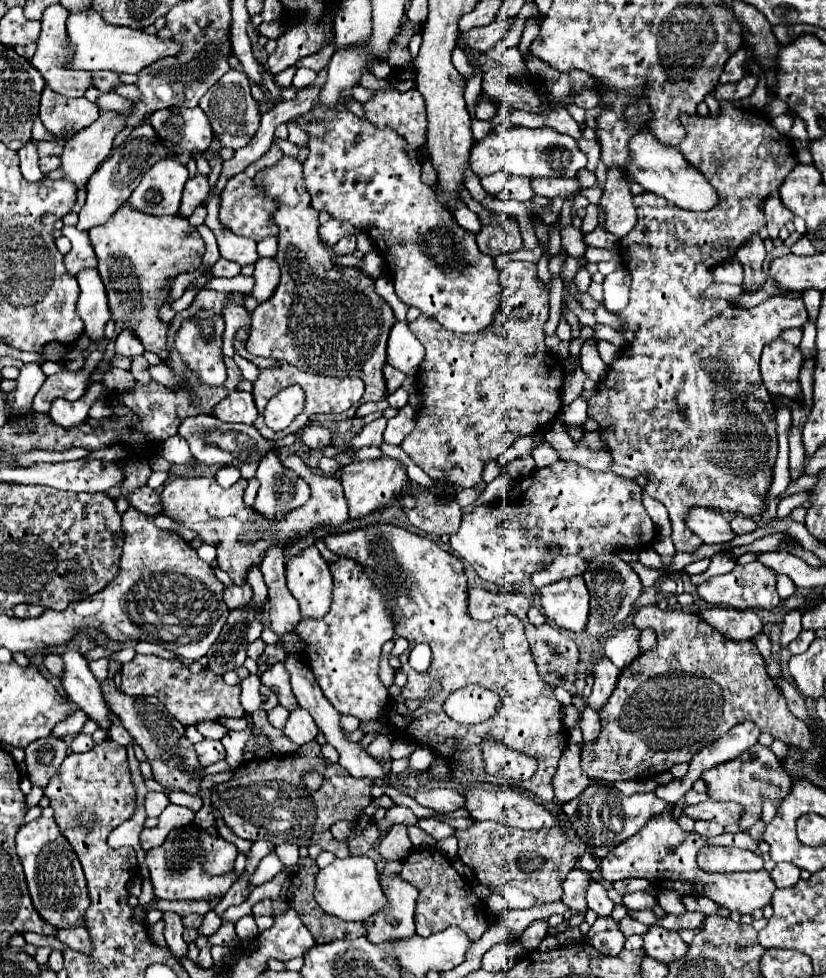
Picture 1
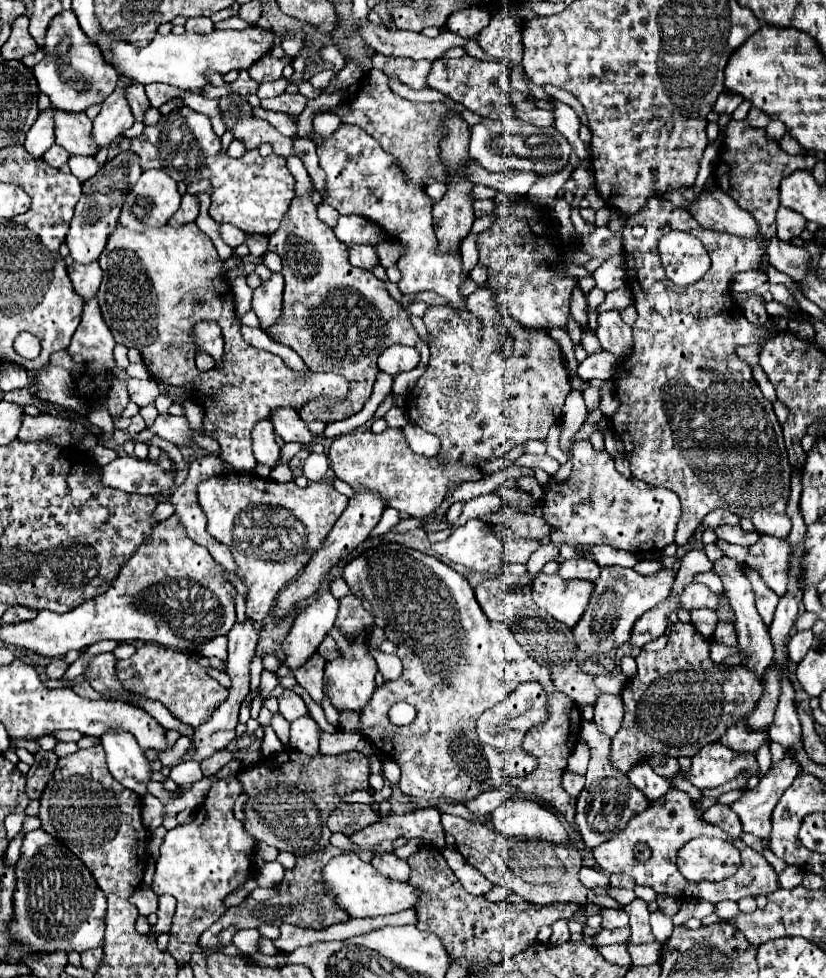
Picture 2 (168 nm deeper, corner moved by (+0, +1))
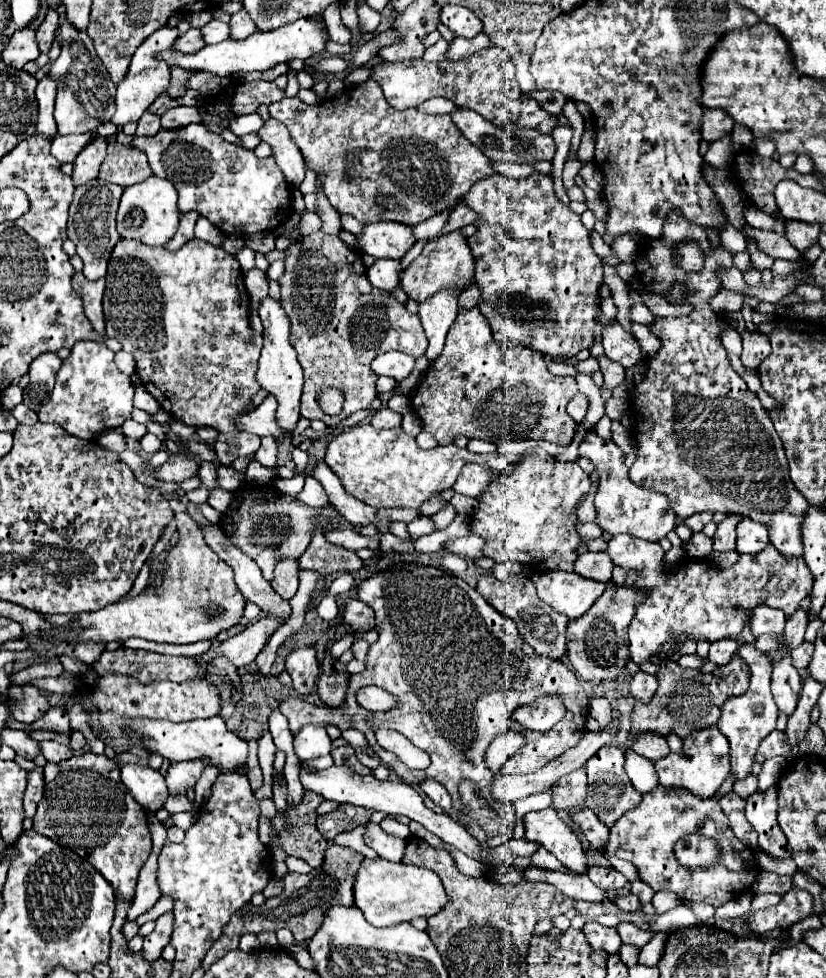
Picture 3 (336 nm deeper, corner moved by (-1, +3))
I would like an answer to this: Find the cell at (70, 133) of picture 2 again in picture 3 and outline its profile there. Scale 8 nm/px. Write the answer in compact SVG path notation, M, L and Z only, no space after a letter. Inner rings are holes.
M95 134L93 140L83 148L83 152L79 152L79 156L75 158L73 166L73 180L75 180L75 186L81 186L81 184L87 184L89 180L97 178L97 172L99 172L99 164L103 162L105 158L105 152L107 150L107 142L103 136Z

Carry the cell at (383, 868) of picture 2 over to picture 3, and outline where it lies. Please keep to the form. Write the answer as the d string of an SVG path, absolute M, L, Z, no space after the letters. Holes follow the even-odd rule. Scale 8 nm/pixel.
M369 826L363 838L365 838L365 844L379 854L379 858L389 862L401 862L405 852L405 840L399 840L383 832L381 826Z

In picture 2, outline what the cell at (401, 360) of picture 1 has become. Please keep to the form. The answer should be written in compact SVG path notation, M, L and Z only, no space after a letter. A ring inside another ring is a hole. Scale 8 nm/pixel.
M394 344L388 350L384 350L378 358L378 368L390 376L400 374L400 372L408 372L412 368L416 368L420 362L420 354L416 348L410 346L400 346Z

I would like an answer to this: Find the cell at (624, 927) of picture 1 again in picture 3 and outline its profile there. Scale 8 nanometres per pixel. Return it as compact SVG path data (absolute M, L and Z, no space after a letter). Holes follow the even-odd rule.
M587 922L583 928L583 934L591 948L595 950L605 950L609 954L617 954L621 946L621 936L615 928L605 928L597 922Z

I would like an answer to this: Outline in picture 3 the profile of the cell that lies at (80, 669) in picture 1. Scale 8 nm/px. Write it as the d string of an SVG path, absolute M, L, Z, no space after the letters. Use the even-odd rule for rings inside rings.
M129 762L121 766L121 780L147 812L157 812L159 808L163 808L167 786L161 772L139 762Z

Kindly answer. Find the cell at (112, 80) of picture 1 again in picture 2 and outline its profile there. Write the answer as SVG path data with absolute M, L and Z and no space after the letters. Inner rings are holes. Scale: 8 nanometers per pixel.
M132 84L128 90L126 90L126 98L132 106L132 112L134 112L134 118L138 122L144 122L144 112L150 108L150 102L146 98L146 92L144 92L144 86L142 84Z

